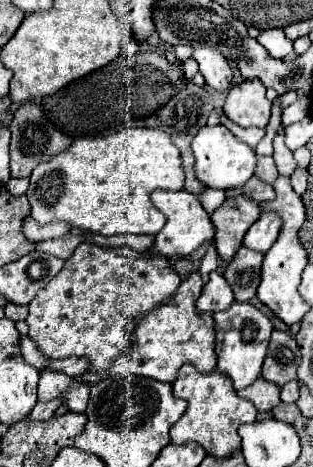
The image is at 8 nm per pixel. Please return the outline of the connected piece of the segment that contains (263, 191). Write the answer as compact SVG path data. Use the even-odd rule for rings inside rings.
M256 175L251 177L245 185L227 189L225 192L227 198L236 197L239 193L243 193L256 203L273 200L276 196L273 187L260 180Z

